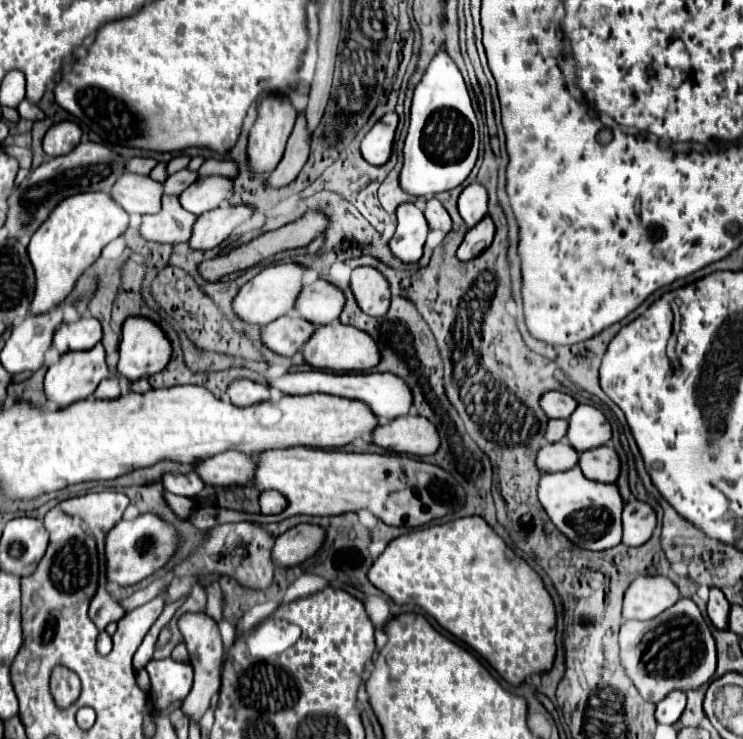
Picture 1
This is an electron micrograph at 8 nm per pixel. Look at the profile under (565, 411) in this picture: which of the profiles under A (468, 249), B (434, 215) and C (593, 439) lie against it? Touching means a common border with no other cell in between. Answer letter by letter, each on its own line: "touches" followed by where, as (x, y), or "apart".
A: apart
B: apart
C: touches (574, 410)

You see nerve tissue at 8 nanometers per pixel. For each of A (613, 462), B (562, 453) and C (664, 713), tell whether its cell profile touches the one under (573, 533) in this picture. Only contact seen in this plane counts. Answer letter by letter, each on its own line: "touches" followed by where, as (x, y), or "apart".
A: touches (593, 479)
B: touches (568, 468)
C: apart

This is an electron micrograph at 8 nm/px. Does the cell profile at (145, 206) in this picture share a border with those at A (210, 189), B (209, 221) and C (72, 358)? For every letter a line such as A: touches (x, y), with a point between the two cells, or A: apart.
A: apart
B: apart
C: apart

